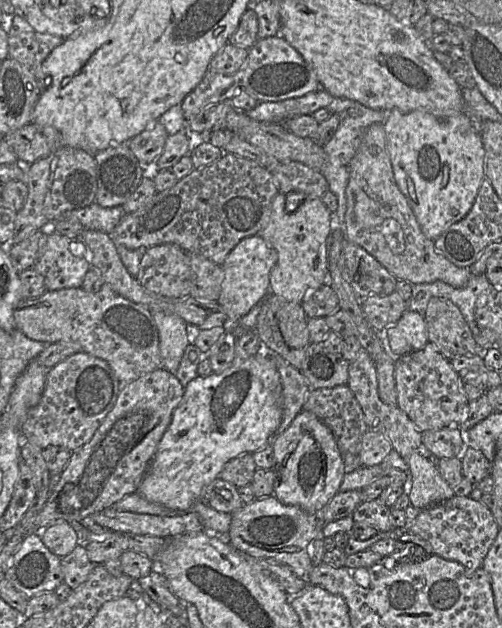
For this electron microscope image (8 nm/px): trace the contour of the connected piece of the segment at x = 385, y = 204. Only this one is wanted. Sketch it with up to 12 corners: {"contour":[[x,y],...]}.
{"contour":[[382,123],[350,162],[342,230],[397,280],[463,288],[396,185]]}

